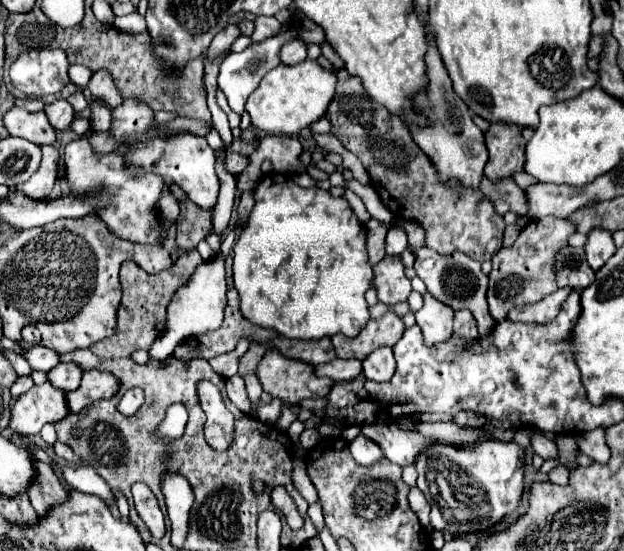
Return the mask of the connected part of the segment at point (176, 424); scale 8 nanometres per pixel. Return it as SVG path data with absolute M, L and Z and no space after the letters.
M174 403L172 407L168 407L164 423L160 423L156 427L156 439L178 439L184 435L184 427L186 427L186 407L182 403Z

